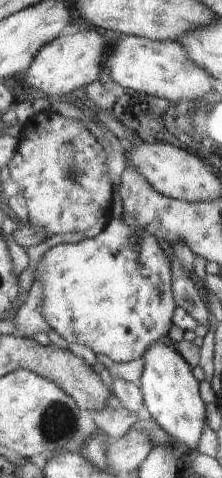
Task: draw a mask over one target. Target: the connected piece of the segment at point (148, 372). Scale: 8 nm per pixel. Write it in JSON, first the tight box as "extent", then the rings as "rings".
{"extent":[137,337,205,452],"rings":[[[169,337],[163,341],[155,341],[151,349],[147,349],[141,378],[137,383],[142,390],[145,407],[157,427],[167,433],[171,442],[183,443],[190,452],[196,452],[197,441],[201,437],[201,429],[205,425],[205,403],[199,397],[199,383],[193,377],[191,364],[175,349],[175,342]]]}

